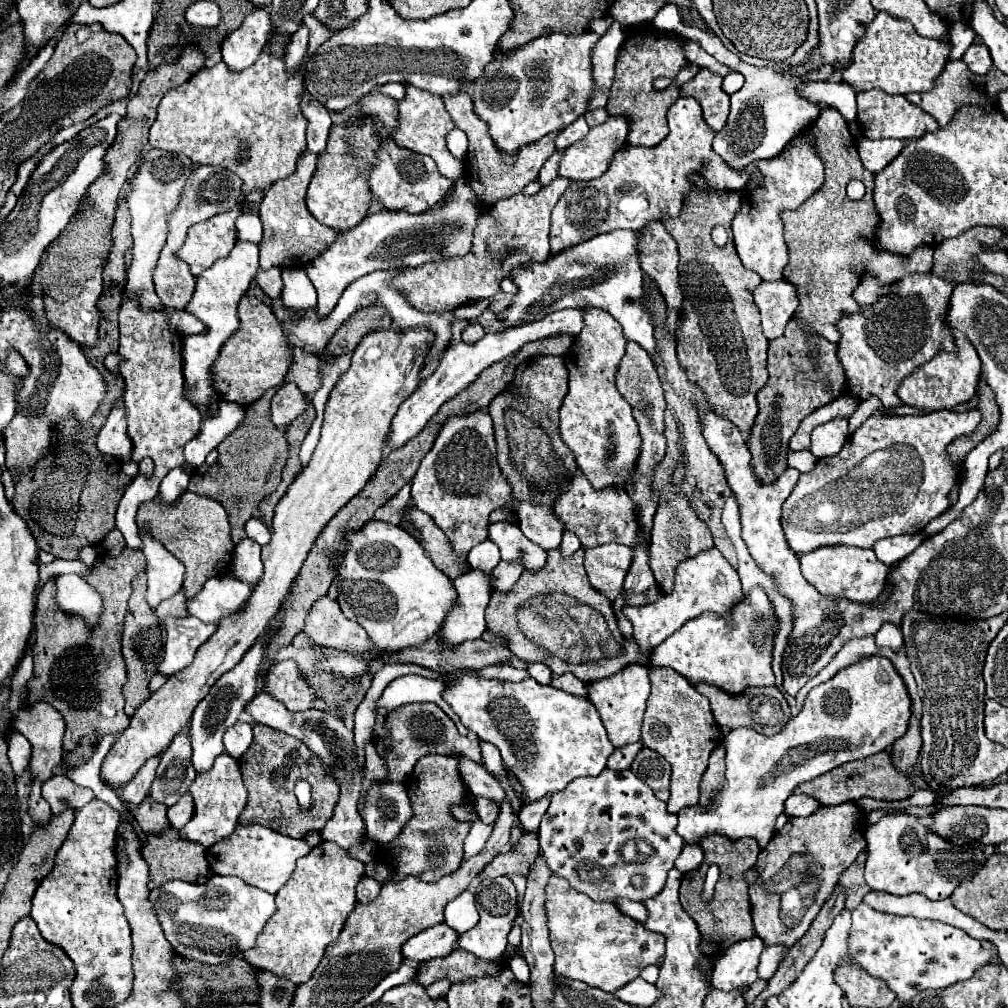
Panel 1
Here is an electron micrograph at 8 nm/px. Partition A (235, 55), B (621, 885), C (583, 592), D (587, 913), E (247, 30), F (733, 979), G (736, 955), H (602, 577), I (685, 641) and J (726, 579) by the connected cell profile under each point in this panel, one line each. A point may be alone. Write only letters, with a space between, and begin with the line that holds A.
A E
B
C
D
F G
H
I
J

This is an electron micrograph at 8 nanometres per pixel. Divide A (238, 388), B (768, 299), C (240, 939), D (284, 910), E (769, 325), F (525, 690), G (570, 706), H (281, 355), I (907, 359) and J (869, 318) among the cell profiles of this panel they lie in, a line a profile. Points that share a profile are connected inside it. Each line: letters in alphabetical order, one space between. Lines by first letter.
A H
B E
C
D
F G
I J

